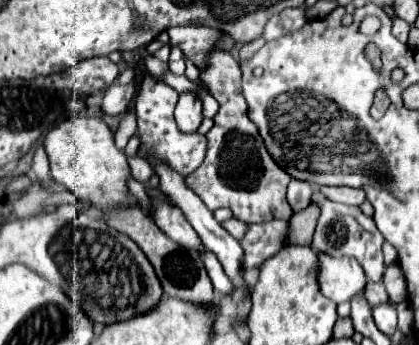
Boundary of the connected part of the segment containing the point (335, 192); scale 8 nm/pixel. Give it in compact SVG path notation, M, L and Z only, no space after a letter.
M321 187L321 189L335 203L357 205L359 207L365 201L365 193L361 189L351 189L351 187Z

